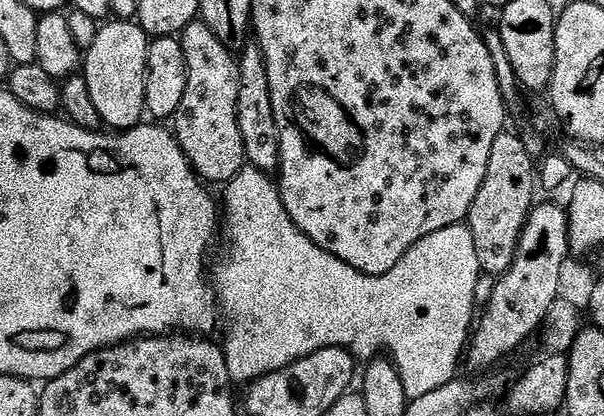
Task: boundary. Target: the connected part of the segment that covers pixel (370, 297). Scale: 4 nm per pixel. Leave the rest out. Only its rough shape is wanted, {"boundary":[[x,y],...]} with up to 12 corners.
{"boundary":[[247,165],[212,286],[231,380],[385,353],[459,374],[483,274],[465,222],[365,275]]}

